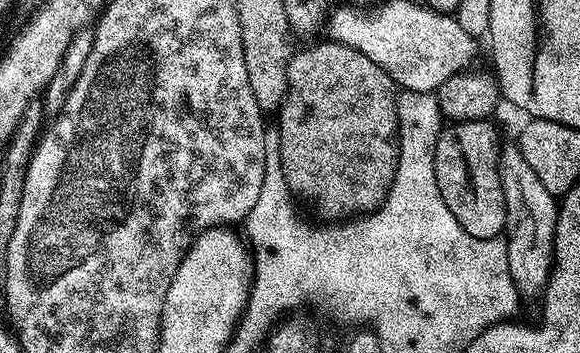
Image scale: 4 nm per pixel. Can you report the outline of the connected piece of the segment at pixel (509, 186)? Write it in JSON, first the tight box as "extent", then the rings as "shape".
{"extent":[500,144,559,300],"shape":[[[504,144],[500,153],[500,179],[504,193],[507,263],[511,281],[522,299],[537,300],[544,294],[553,268],[554,231],[559,208],[556,196],[547,191],[539,175],[528,166],[518,144]]]}

